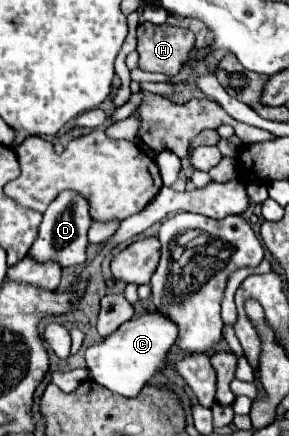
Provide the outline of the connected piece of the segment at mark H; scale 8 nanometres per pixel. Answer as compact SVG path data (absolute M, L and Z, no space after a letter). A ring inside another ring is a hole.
M138 25L138 53L142 71L178 75L194 51L196 37L190 29L178 25Z

